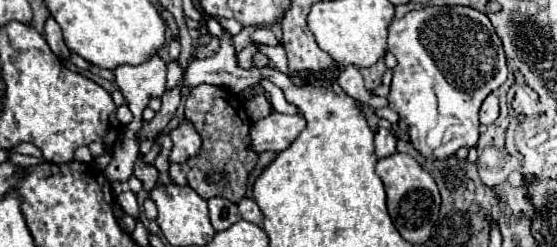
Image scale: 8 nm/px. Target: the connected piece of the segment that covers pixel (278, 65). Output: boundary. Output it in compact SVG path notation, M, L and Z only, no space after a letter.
M258 44L257 48L259 52L266 55L274 63L276 70L289 74L286 53L281 44L277 46Z

